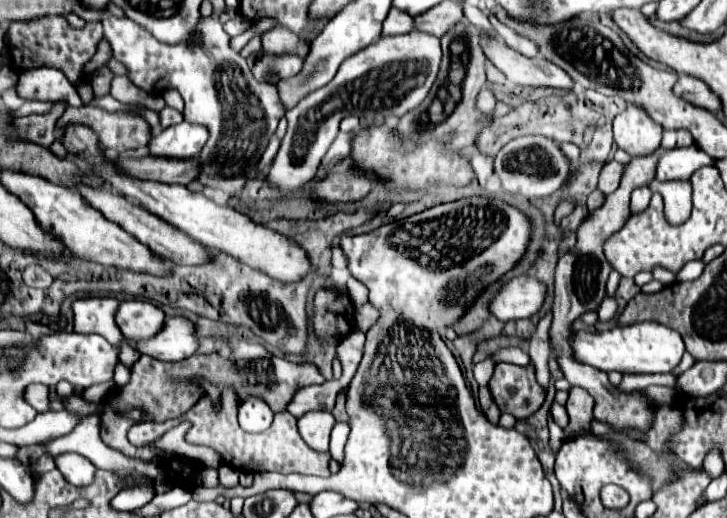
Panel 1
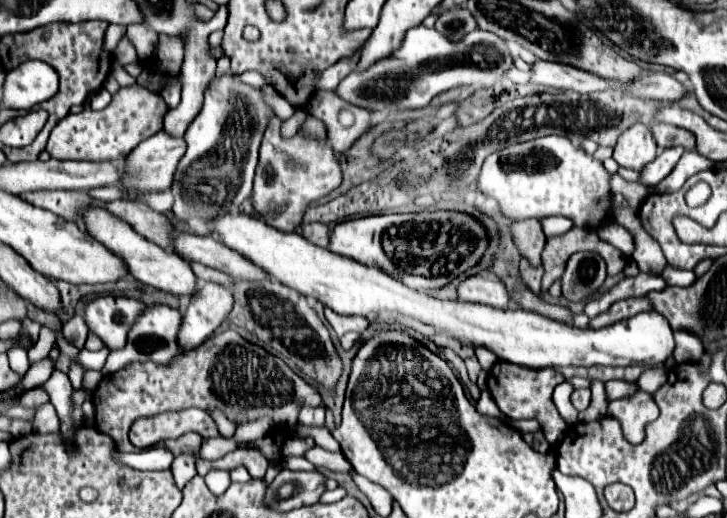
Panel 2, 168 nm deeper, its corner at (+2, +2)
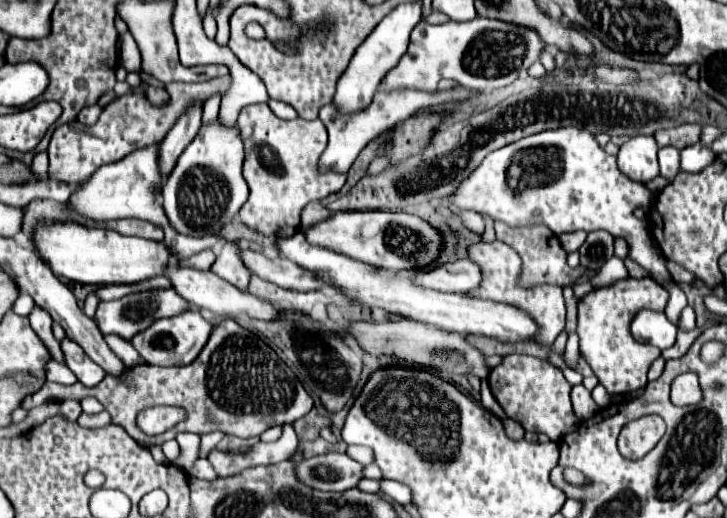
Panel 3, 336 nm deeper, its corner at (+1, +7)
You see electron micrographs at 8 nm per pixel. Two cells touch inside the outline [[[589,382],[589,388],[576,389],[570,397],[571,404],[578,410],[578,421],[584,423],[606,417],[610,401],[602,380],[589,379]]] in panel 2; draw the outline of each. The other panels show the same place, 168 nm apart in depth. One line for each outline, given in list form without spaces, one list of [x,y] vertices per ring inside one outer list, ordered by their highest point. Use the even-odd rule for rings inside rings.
[[[589,379],[588,390],[591,392],[590,404],[584,411],[578,411],[578,421],[589,423],[606,417],[609,401],[605,390],[605,384],[599,379]]]
[[[588,388],[576,389],[571,394],[570,401],[573,407],[578,411],[584,411],[590,404],[591,392]]]

